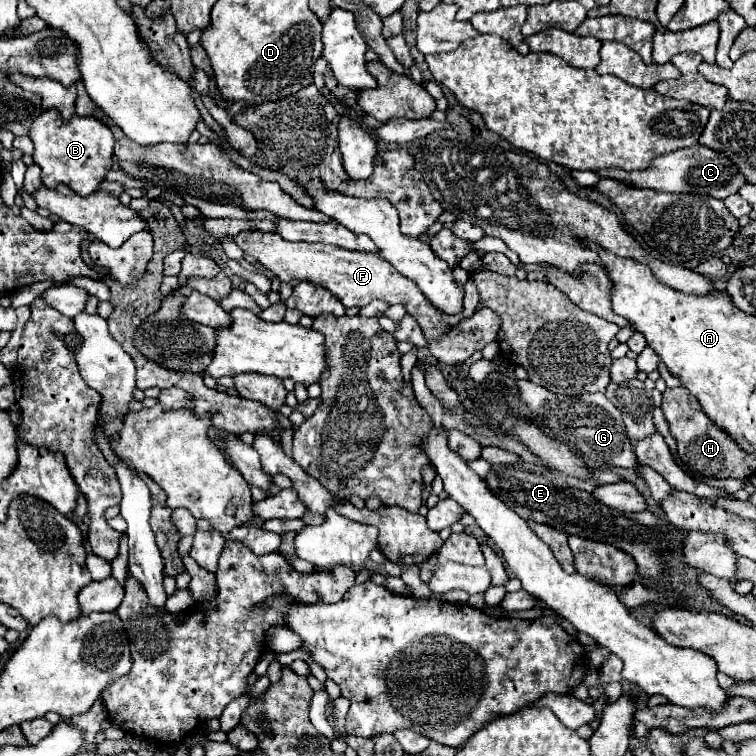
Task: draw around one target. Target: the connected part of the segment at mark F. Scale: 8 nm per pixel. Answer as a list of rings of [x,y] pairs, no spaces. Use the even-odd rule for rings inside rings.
[[[260,230],[240,232],[238,236],[234,236],[234,240],[244,252],[256,256],[262,262],[262,266],[272,270],[282,282],[286,282],[290,286],[296,286],[302,280],[310,280],[314,284],[328,288],[334,296],[338,296],[344,302],[346,308],[352,308],[352,306],[364,308],[374,298],[382,298],[388,304],[404,304],[408,314],[418,320],[418,324],[428,340],[438,338],[440,334],[444,334],[444,330],[450,328],[448,324],[444,324],[440,320],[440,312],[436,312],[428,304],[428,300],[420,292],[420,288],[416,288],[416,284],[412,280],[408,280],[406,276],[396,272],[396,268],[382,256],[372,256],[368,252],[348,252],[344,248],[332,248],[326,244],[288,242],[280,234],[268,234],[268,232],[260,232]]]

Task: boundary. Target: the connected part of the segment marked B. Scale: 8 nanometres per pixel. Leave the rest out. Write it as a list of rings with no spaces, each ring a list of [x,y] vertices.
[[[58,110],[42,112],[30,128],[30,140],[34,142],[34,162],[42,170],[42,180],[46,188],[56,188],[66,184],[78,196],[88,196],[98,190],[106,174],[112,168],[114,156],[114,136],[106,124],[96,118],[74,116],[68,124],[62,120]]]

